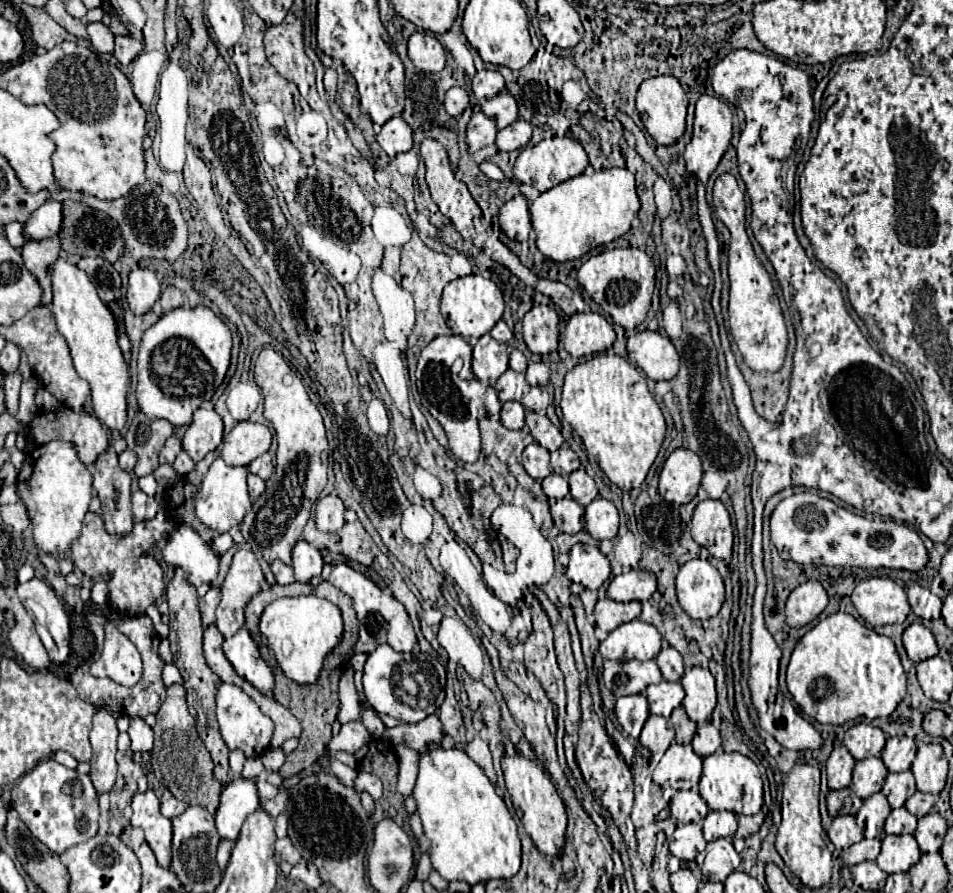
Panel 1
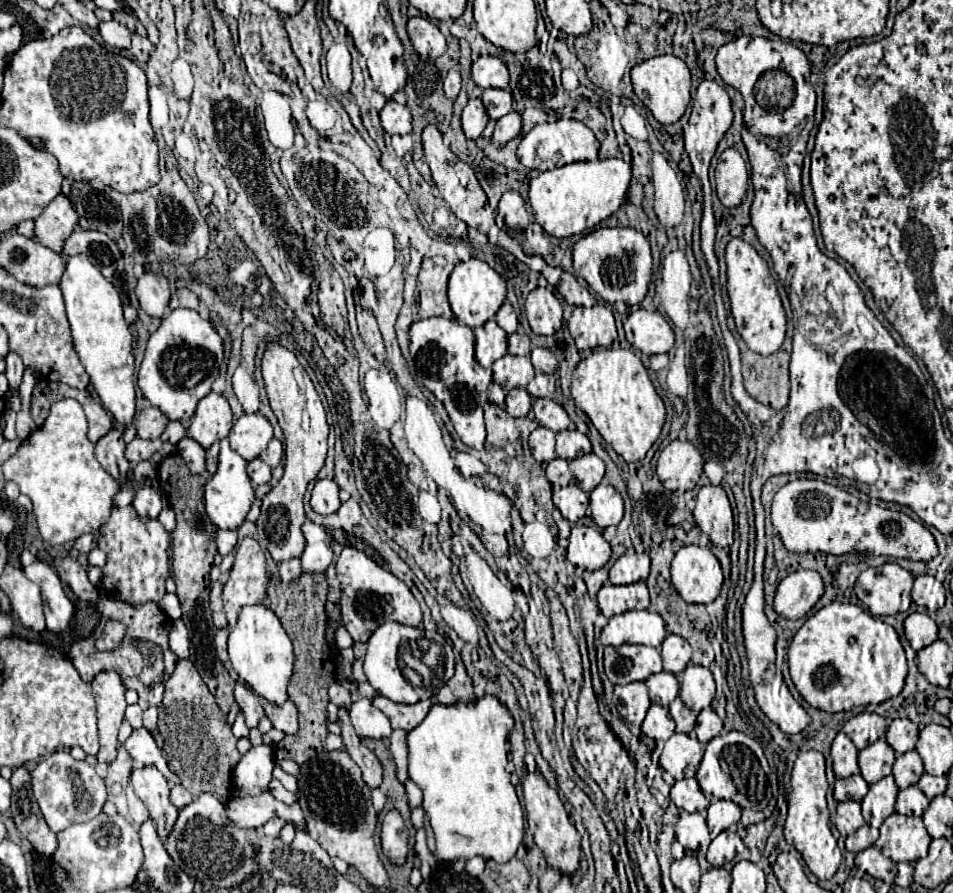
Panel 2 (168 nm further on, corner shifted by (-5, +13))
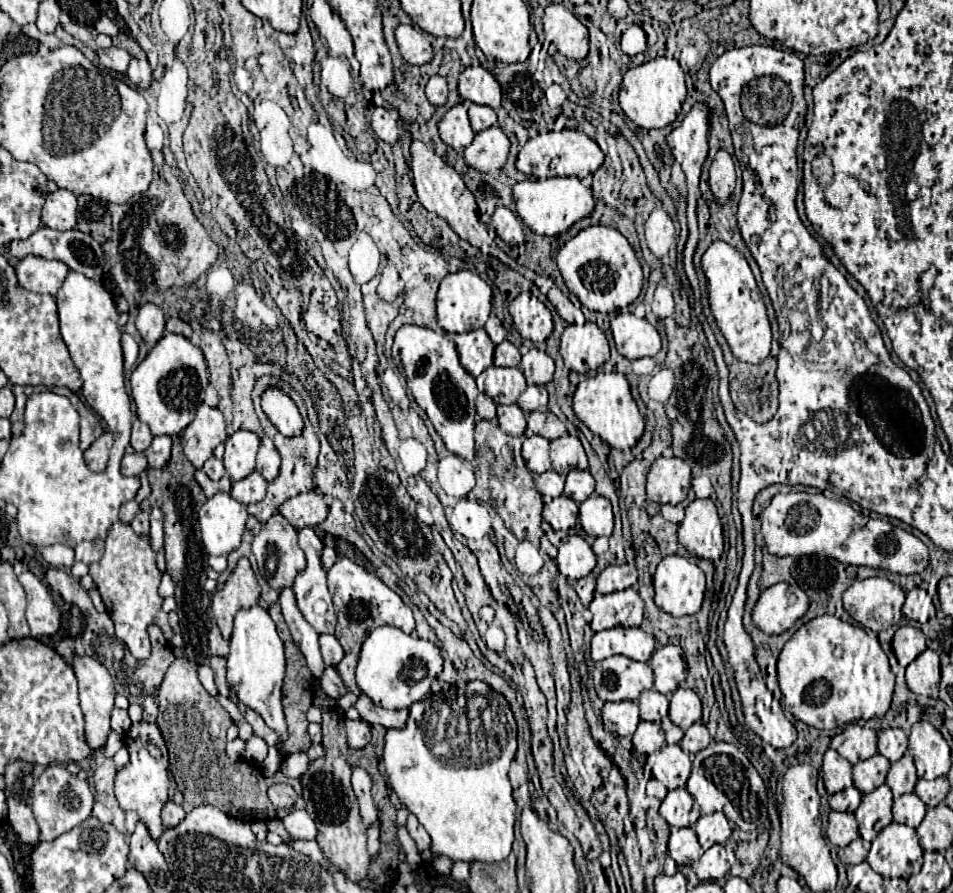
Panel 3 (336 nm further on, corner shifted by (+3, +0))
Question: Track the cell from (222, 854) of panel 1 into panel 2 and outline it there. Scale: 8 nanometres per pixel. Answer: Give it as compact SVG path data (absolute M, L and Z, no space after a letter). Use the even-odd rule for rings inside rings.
M264 791L256 797L242 797L228 801L226 813L238 827L262 827L268 819L280 817L286 823L298 827L298 831L306 831L306 821L300 807L284 805L282 801L274 799L270 791Z

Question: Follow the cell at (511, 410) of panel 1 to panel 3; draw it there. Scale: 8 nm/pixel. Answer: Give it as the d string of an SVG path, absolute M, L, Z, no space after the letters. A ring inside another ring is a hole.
M510 404L510 406L498 406L498 422L500 422L500 428L506 432L506 434L512 434L512 436L524 436L524 430L526 430L526 414L516 406L516 404Z

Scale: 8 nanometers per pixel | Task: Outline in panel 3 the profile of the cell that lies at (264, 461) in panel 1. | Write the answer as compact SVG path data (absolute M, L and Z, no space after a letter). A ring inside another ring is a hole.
M264 438L260 442L260 452L258 452L258 462L256 462L256 470L268 480L272 482L278 476L280 470L280 454L274 448L270 438Z

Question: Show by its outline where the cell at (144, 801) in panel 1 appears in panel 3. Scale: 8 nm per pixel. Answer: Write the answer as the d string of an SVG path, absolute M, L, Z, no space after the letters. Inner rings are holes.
M140 722L140 724L132 724L130 732L124 736L124 744L130 750L130 762L128 766L124 766L122 770L118 770L116 774L116 798L122 810L136 810L140 820L146 824L150 836L154 840L160 838L160 834L164 832L164 824L160 820L160 810L164 806L164 802L168 800L168 752L164 746L164 740L160 736L160 730L156 724L148 724L148 722ZM148 744L158 746L158 750L162 752L160 758L154 758L148 752Z

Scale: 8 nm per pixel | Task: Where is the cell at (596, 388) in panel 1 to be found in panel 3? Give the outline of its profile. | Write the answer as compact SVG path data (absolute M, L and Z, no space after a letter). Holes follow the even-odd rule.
M596 372L584 378L574 392L574 414L582 420L592 434L600 436L610 448L628 452L632 450L644 434L646 418L640 414L636 400L630 392L630 382L620 372Z

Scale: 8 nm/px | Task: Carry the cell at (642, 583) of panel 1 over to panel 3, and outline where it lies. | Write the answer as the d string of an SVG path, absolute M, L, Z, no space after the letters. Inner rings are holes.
M608 566L600 576L596 584L596 592L600 594L612 594L618 590L626 590L634 586L638 580L638 570L634 566Z

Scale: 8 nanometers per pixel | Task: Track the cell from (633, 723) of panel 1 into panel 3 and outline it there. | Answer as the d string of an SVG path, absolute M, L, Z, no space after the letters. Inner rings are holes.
M622 700L622 702L606 702L602 708L604 728L608 728L616 736L632 736L640 722L638 702Z

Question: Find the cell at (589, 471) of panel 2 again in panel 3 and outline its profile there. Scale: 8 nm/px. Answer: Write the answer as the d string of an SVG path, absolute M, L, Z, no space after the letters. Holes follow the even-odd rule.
M572 470L566 478L566 488L564 488L564 496L572 498L574 502L584 502L592 492L594 492L594 478L588 470Z

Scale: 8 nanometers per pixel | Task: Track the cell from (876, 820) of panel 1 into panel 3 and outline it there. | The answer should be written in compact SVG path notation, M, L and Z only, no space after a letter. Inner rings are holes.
M882 784L870 794L864 794L856 810L860 836L864 840L874 840L892 822L890 810L892 810L892 792L886 784Z

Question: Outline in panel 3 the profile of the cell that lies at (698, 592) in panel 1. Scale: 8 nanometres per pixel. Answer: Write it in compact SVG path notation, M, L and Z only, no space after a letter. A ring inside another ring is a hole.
M666 556L654 576L656 604L672 616L696 614L706 592L704 572L684 556Z

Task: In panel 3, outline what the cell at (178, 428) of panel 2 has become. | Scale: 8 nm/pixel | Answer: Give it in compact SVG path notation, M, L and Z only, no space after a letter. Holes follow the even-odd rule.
M156 436L154 442L150 444L150 448L144 452L148 458L148 466L162 468L168 462L170 450L172 450L172 438L170 436Z

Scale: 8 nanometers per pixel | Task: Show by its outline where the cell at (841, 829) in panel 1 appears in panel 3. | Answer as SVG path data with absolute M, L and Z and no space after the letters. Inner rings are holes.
M830 812L826 836L834 846L848 846L852 840L858 838L858 824L852 812Z

